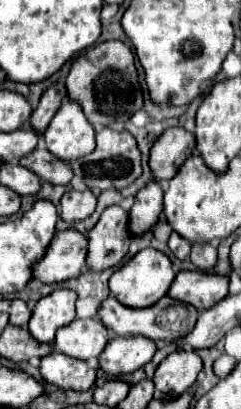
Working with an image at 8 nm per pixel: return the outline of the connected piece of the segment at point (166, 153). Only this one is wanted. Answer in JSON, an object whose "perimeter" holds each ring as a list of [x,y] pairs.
{"perimeter":[[[169,127],[151,147],[149,167],[153,171],[153,179],[159,183],[175,177],[179,167],[193,155],[193,151],[195,135],[183,127]]]}

